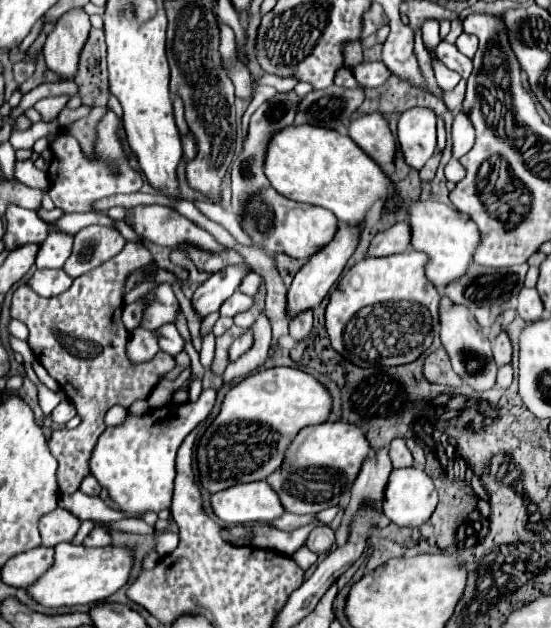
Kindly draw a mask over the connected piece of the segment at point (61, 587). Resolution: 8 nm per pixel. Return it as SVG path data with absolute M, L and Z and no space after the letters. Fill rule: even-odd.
M69 542L55 546L55 562L43 580L37 580L29 586L29 594L51 608L57 606L79 606L93 604L109 598L121 586L129 582L135 562L135 552L129 546L103 546L103 548L85 548L73 546Z

